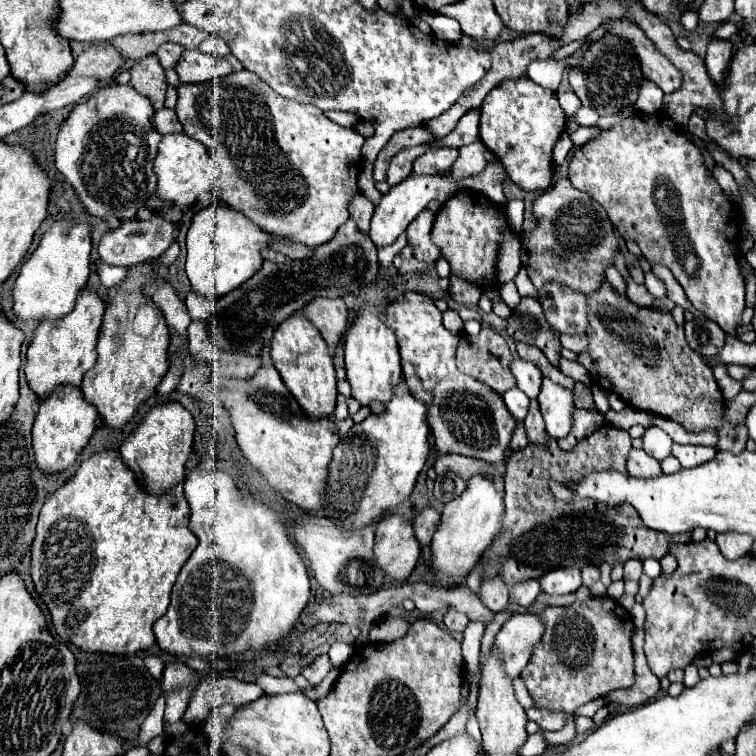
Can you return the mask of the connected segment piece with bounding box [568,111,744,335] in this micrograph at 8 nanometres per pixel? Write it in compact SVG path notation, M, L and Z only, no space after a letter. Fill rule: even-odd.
M634 111L624 123L602 131L596 139L582 145L570 161L568 179L576 189L588 193L606 209L620 235L634 239L650 263L662 263L674 273L688 301L698 311L734 335L744 311L744 277L740 275L736 259L742 217L718 181L714 177L710 179L700 149L684 137L682 129L670 117L664 117L662 111L660 115Z

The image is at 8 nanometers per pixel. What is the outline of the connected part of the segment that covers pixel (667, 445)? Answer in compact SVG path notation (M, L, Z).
M650 427L644 433L644 451L658 461L672 455L672 443L672 437L668 437L668 433L664 433L660 427Z

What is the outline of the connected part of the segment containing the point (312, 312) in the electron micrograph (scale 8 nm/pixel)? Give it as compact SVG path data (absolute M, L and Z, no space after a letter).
M316 297L304 307L304 315L322 333L328 347L336 347L348 329L348 307L340 297Z

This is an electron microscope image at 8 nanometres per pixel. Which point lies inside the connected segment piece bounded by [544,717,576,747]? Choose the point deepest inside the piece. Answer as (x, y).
(568, 732)

